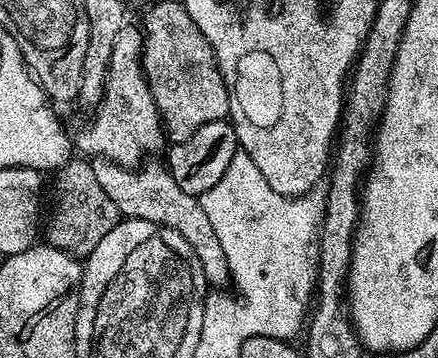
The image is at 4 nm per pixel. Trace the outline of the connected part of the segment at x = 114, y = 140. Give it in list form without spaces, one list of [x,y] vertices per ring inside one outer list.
[[[126,25],[120,30],[114,41],[114,53],[110,53],[104,95],[94,108],[96,116],[89,127],[74,135],[74,147],[81,156],[109,159],[112,163],[121,163],[123,167],[135,168],[141,161],[155,156],[152,155],[155,151],[165,150],[164,125],[140,64],[143,48],[144,36],[139,26]]]

